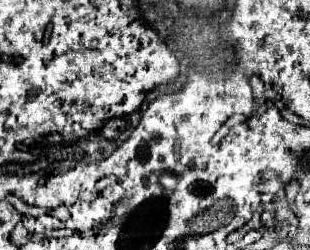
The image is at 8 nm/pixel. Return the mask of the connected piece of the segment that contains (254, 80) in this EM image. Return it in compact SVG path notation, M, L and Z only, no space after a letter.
M258 76L250 77L249 82L253 90L255 105L256 107L260 107L264 103L264 84Z

